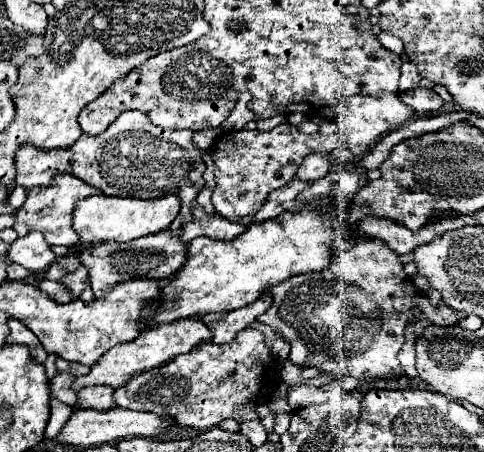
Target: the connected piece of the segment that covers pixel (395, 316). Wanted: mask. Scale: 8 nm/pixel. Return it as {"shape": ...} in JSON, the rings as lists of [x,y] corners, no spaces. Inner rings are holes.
{"shape":[[[358,240],[358,244],[350,250],[334,250],[328,270],[312,276],[300,274],[296,278],[290,278],[288,282],[282,282],[280,286],[276,286],[276,290],[270,290],[272,308],[264,314],[262,322],[274,326],[276,334],[280,334],[292,346],[288,358],[298,366],[316,366],[326,374],[354,376],[368,382],[376,378],[396,378],[402,376],[402,366],[396,356],[404,344],[404,326],[408,324],[408,320],[416,318],[416,336],[420,336],[420,330],[428,326],[428,322],[452,326],[460,318],[464,318],[464,314],[450,310],[444,302],[434,308],[422,294],[429,289],[430,284],[423,276],[417,274],[408,278],[404,274],[400,256],[392,252],[384,242]]]}

